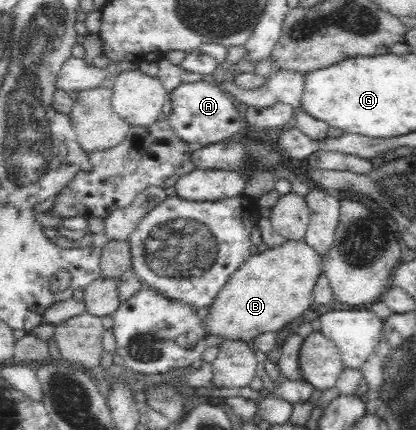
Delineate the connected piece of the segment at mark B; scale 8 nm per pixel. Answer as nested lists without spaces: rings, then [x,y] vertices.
[[[285,240],[282,246],[250,256],[209,305],[206,331],[226,341],[247,341],[263,332],[277,332],[310,309],[314,303],[312,290],[320,274],[324,274],[324,265],[325,256],[316,253],[304,240]]]

